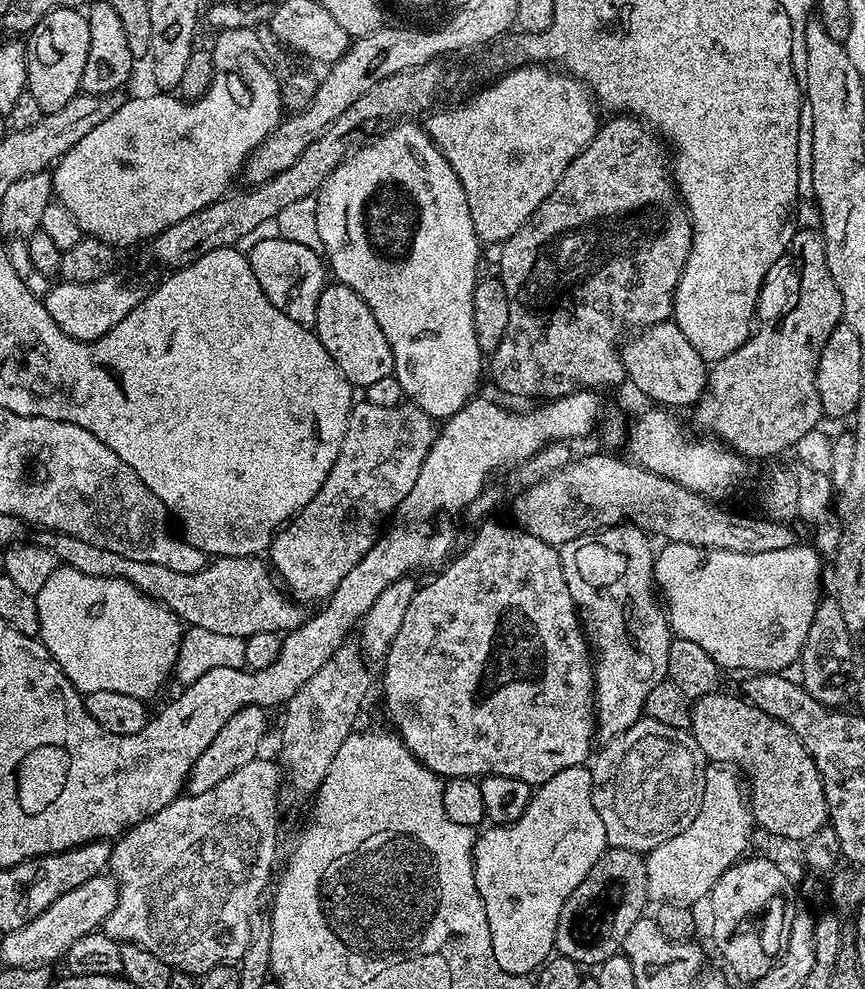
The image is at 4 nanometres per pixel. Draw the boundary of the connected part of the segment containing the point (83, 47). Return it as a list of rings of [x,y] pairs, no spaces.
[[[59,8],[46,14],[32,27],[26,40],[28,50],[28,87],[26,91],[38,101],[44,112],[62,110],[70,98],[81,95],[82,69],[86,67],[86,54],[90,54],[90,26],[87,15],[74,8]]]

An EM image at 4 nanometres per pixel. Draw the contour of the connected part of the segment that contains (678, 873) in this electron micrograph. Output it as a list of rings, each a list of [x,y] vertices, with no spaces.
[[[726,766],[707,767],[704,774],[702,806],[699,807],[697,817],[686,830],[647,853],[647,892],[651,903],[695,905],[694,902],[703,897],[705,899],[711,893],[721,874],[745,855],[744,850],[748,846],[752,832],[754,833],[754,821],[741,779],[735,775],[737,776],[737,773]]]

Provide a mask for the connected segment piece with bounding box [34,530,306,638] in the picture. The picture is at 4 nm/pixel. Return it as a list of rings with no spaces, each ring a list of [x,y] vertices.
[[[47,530],[35,534],[35,544],[53,552],[61,565],[82,570],[84,574],[121,576],[159,604],[166,605],[180,621],[193,628],[247,638],[267,632],[287,634],[302,626],[306,619],[305,605],[285,591],[260,556],[217,556],[194,574],[178,574],[178,570],[154,566],[154,562],[123,560],[110,550],[102,550],[102,546],[90,546],[90,542],[82,542],[82,538],[70,534]]]

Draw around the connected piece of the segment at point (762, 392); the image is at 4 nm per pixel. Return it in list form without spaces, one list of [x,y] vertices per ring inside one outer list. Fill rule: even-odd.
[[[812,228],[797,230],[788,243],[788,260],[780,256],[778,262],[770,266],[764,287],[760,289],[756,321],[747,342],[711,365],[708,386],[694,405],[699,431],[711,434],[745,458],[753,456],[756,460],[768,460],[787,448],[788,451],[795,449],[798,438],[810,434],[822,420],[816,367],[830,334],[842,323],[844,311],[842,294],[838,294],[834,278],[830,278],[830,266],[826,266],[824,233]]]

